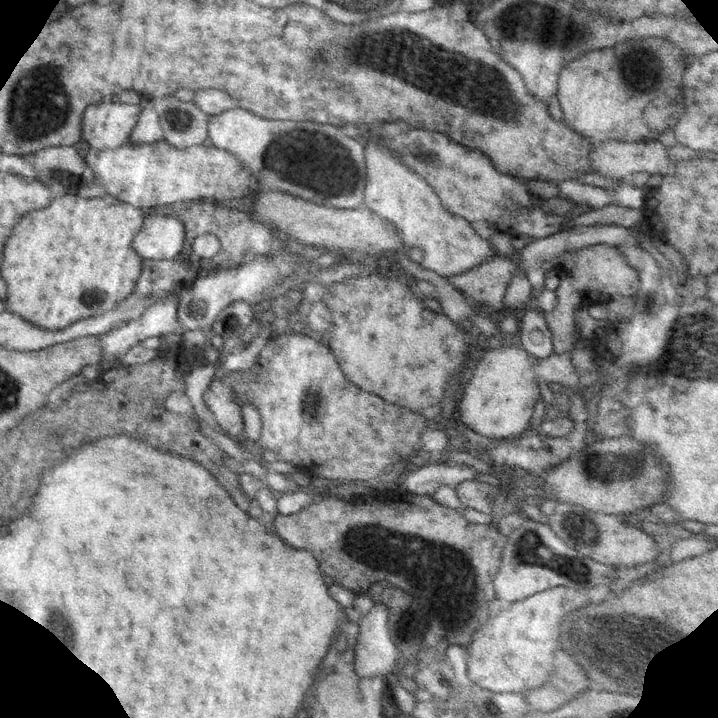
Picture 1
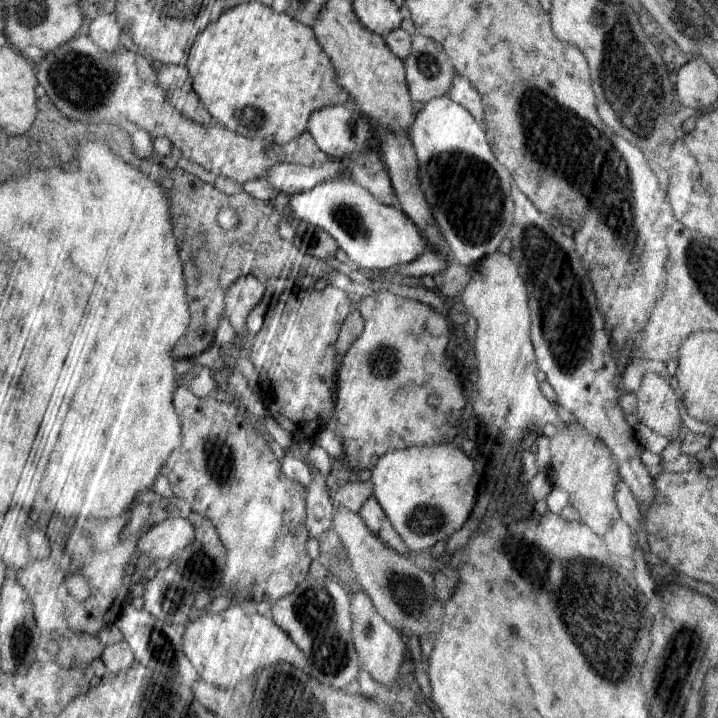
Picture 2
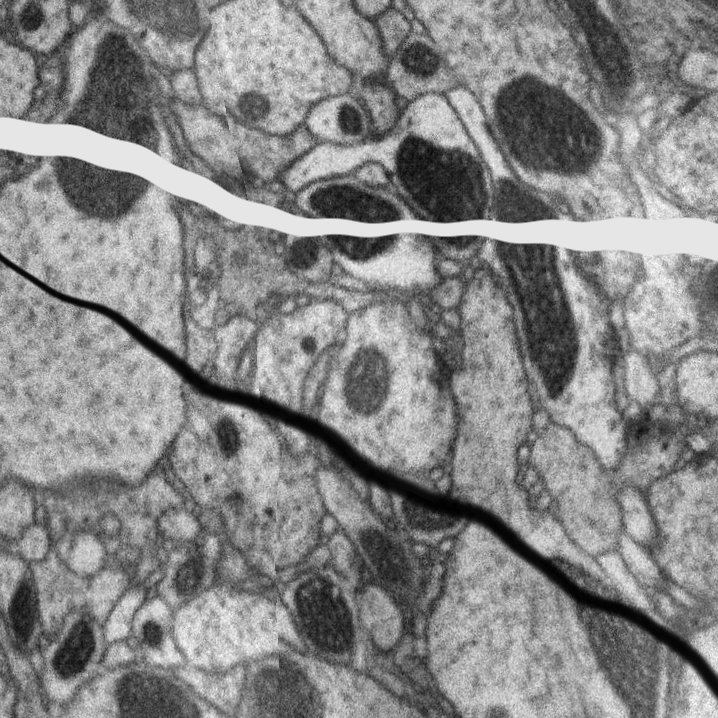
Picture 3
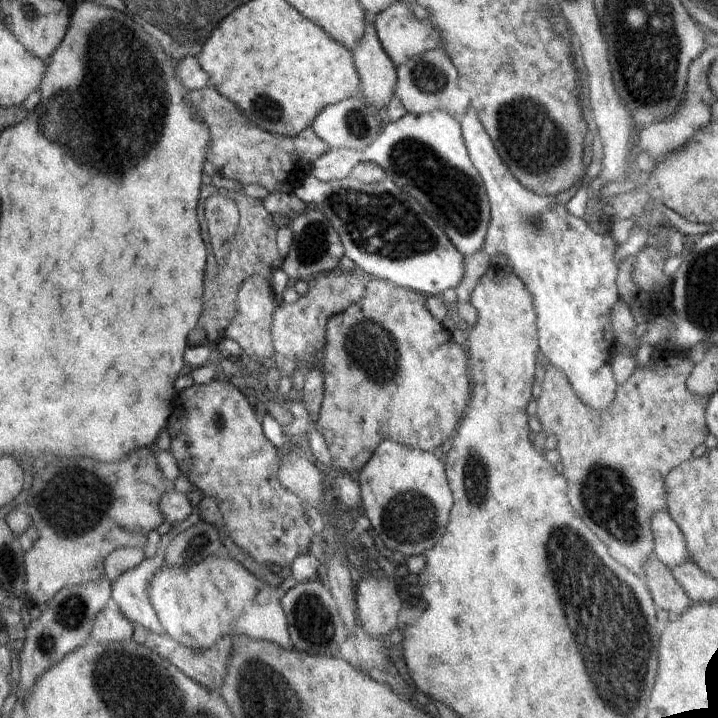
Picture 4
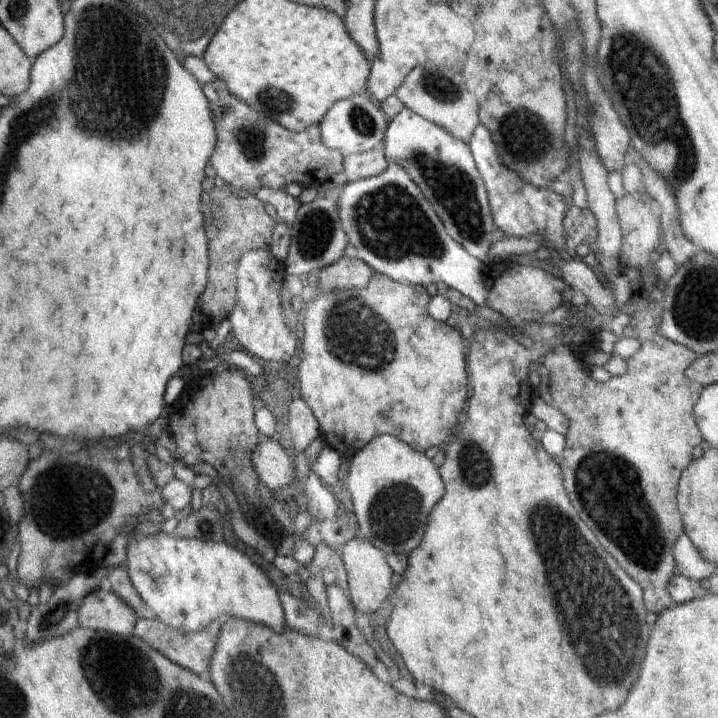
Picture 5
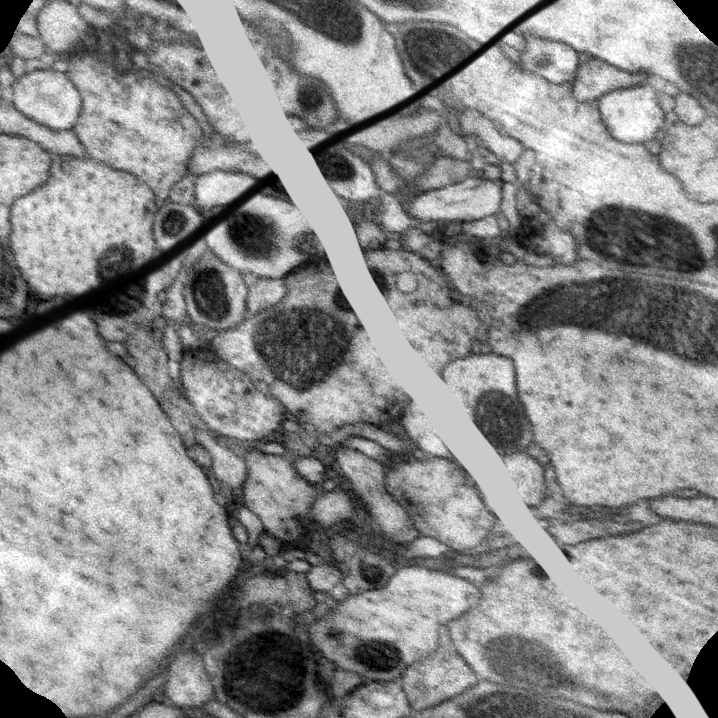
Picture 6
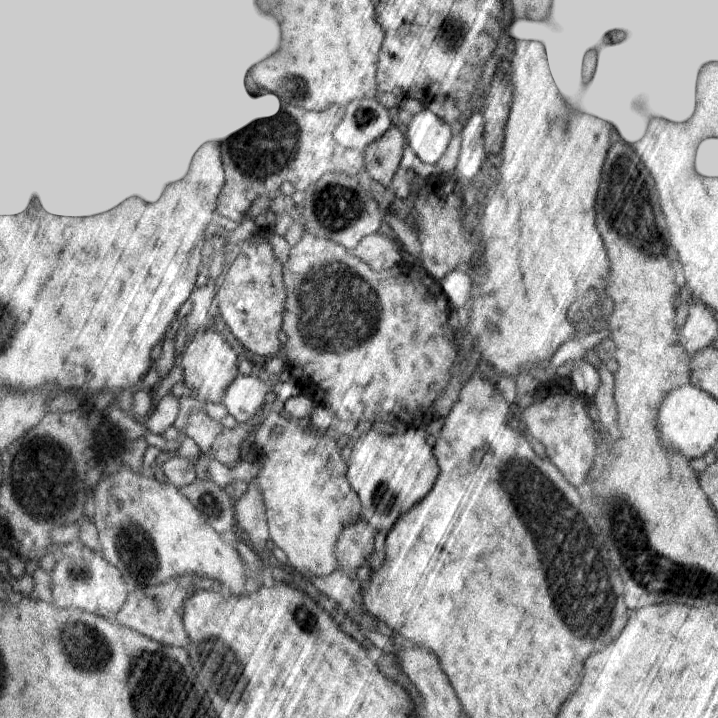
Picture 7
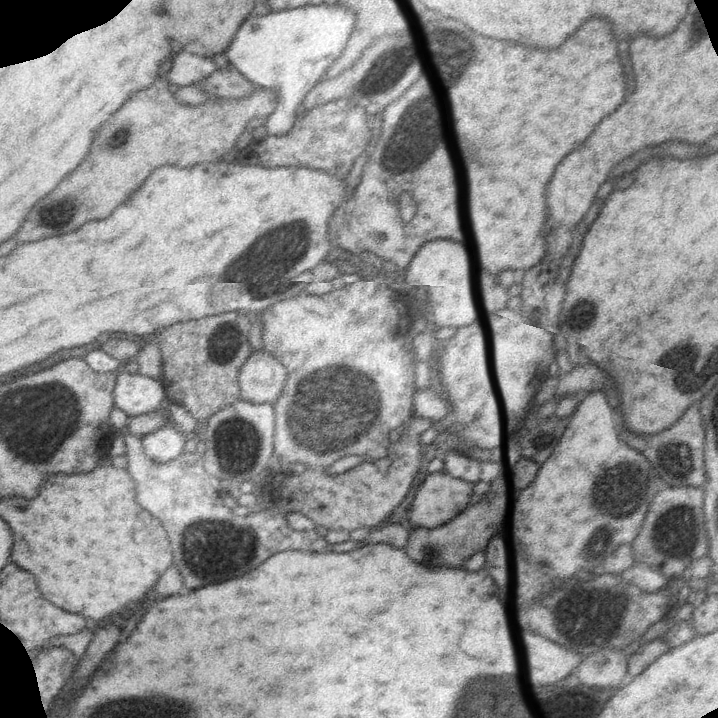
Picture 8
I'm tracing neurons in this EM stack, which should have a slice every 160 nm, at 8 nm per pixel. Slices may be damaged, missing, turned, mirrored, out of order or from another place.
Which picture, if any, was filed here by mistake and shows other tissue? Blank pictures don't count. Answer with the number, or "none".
none

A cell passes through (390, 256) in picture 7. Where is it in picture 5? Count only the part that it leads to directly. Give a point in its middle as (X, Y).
(348, 273)

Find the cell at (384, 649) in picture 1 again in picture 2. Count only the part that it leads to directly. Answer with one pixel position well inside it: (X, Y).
(162, 543)

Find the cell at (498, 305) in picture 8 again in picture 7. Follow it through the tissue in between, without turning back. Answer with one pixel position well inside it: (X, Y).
(356, 545)

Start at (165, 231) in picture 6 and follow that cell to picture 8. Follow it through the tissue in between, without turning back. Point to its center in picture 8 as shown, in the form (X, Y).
(163, 444)

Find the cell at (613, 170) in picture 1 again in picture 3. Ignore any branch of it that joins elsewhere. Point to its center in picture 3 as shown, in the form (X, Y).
(641, 387)

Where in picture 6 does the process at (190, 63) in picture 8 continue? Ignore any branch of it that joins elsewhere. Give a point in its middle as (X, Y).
(555, 61)

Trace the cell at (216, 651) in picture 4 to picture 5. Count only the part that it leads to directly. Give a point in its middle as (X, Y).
(194, 651)

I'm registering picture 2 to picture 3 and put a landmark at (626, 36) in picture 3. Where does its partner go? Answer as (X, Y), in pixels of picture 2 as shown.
(628, 45)

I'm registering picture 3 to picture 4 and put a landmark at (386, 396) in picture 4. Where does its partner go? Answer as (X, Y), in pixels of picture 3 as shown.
(370, 424)

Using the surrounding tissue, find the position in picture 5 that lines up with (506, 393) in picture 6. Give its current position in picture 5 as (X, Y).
(412, 498)

